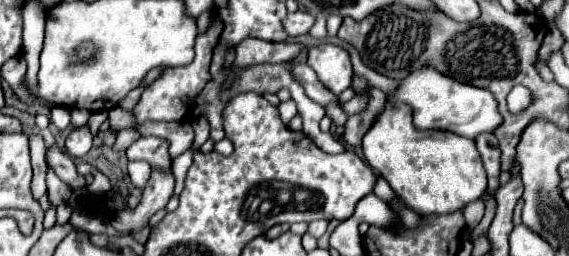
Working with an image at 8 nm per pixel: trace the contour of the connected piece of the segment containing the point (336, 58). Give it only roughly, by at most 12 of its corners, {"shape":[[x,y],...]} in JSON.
{"shape":[[334,43],[308,51],[308,65],[336,95],[352,85],[350,53]]}

